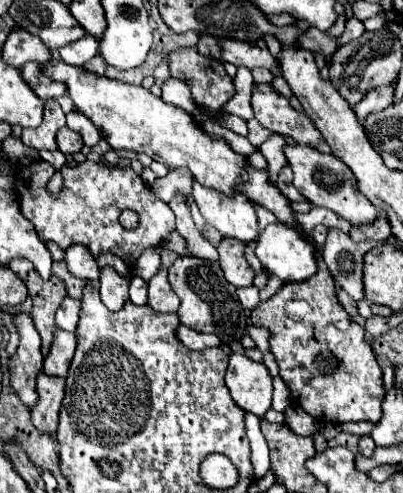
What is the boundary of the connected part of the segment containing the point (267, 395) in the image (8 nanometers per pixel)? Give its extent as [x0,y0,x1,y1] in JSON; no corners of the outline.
[225,352,273,416]

